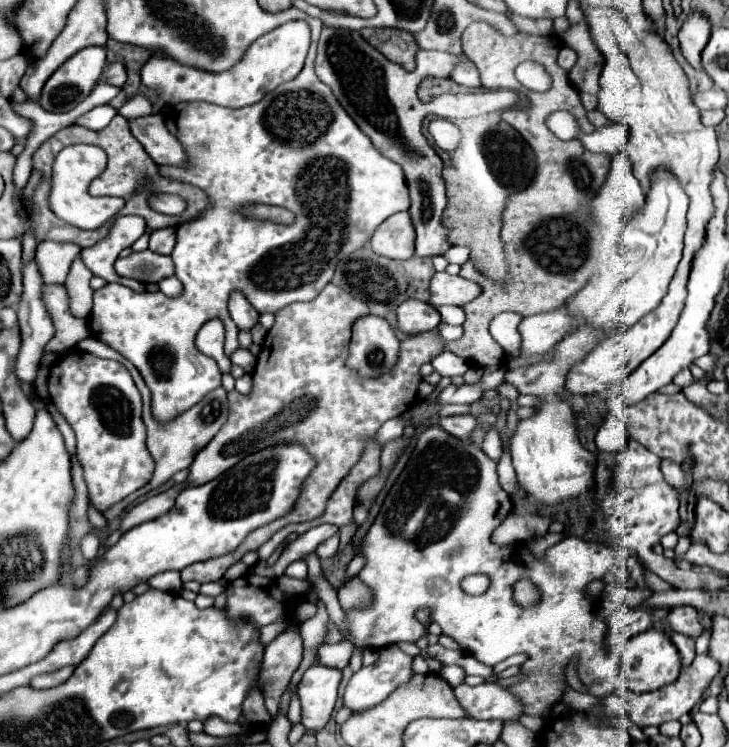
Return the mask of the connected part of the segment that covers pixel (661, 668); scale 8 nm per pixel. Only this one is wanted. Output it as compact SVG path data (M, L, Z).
M650 628L646 632L638 634L636 638L632 638L624 646L620 670L622 670L622 676L626 680L626 688L630 686L630 690L634 690L634 692L652 692L652 690L658 690L658 688L662 688L678 678L680 654L678 654L678 650L674 650L674 644L670 644L666 640L666 634Z

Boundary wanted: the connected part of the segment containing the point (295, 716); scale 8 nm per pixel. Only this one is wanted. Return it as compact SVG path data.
M298 695L293 696L287 710L287 716L292 725L301 722L301 704Z

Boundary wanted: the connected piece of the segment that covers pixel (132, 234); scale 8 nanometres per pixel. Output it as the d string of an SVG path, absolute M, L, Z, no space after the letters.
M120 216L120 218L116 218L110 234L104 240L100 240L98 244L94 244L90 248L82 248L80 258L94 276L104 278L106 282L118 282L132 290L144 290L144 284L140 284L138 280L122 278L114 270L114 262L116 262L118 254L124 248L132 246L144 234L144 230L146 230L146 224L142 218Z

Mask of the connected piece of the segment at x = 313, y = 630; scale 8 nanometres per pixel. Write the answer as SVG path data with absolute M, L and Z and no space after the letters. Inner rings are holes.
M320 601L317 604L316 616L300 624L300 636L302 636L302 642L304 642L304 654L302 654L302 662L300 662L299 668L293 674L289 683L289 686L294 691L304 672L314 662L314 652L316 652L316 648L322 646L322 642L326 640L326 634L328 634L328 612L325 604Z

